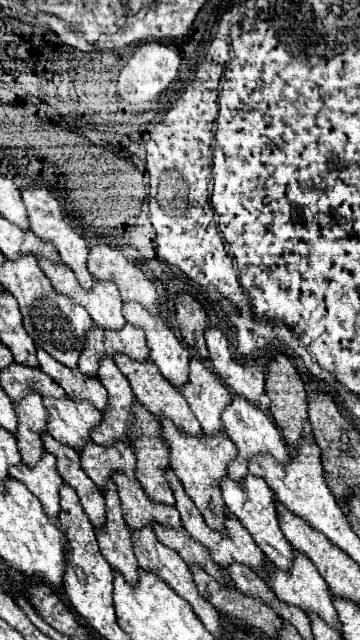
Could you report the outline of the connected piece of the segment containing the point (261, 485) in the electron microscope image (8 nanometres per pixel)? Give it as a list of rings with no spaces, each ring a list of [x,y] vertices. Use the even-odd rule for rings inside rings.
[[[248,474],[240,484],[236,484],[230,478],[224,478],[224,482],[222,482],[222,498],[224,498],[228,510],[234,512],[236,518],[242,522],[242,526],[252,534],[252,538],[262,548],[266,558],[278,570],[290,572],[292,570],[292,560],[294,560],[294,550],[292,550],[290,542],[286,540],[286,536],[280,530],[278,510],[276,510],[276,502],[274,502],[274,492],[270,490],[270,486],[262,478],[252,476],[252,474]]]

